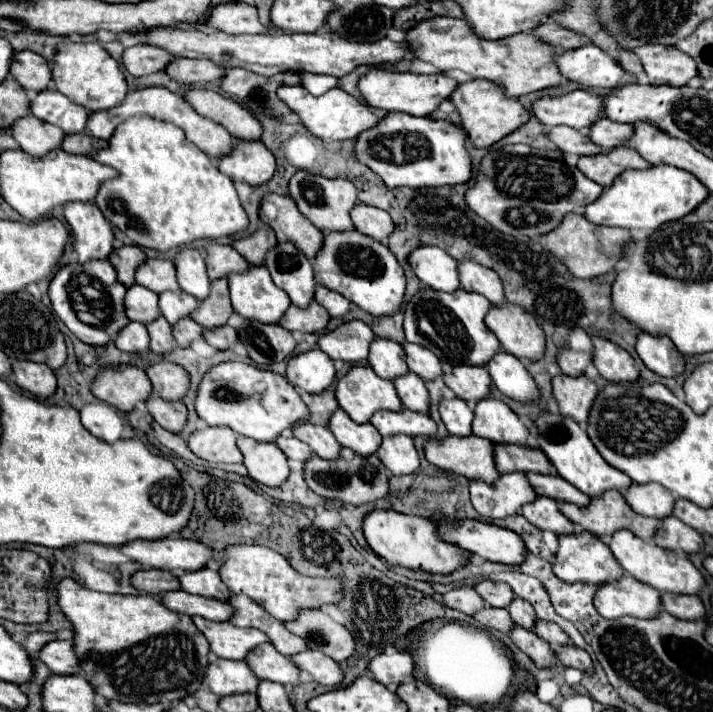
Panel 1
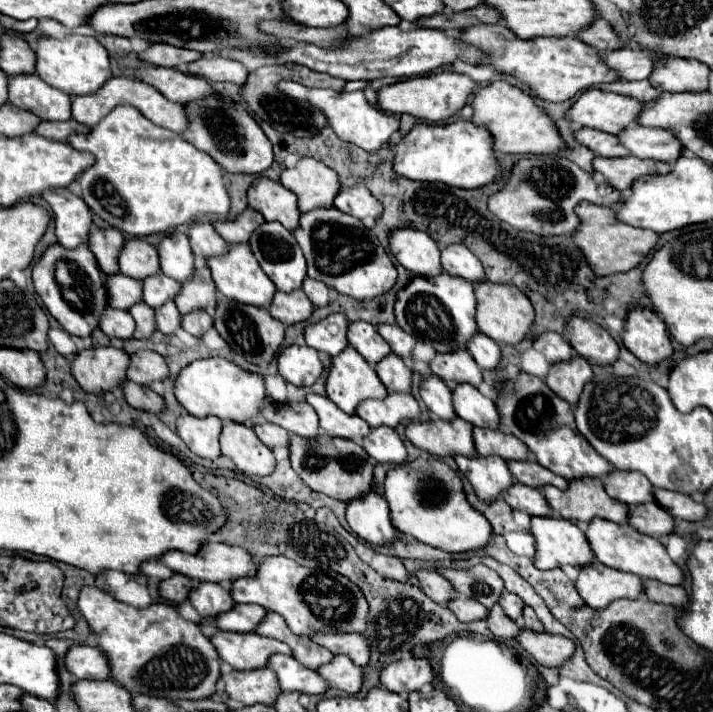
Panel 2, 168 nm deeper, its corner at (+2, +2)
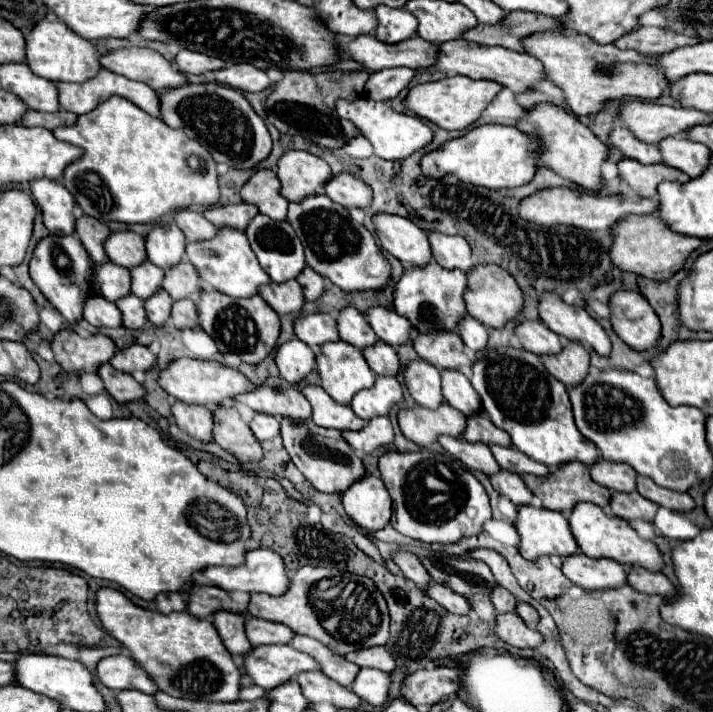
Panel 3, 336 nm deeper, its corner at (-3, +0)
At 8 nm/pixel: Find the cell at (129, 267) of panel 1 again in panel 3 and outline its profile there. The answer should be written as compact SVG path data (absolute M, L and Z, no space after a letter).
M82 216L76 220L76 234L82 240L84 248L88 250L94 264L106 264L108 256L104 252L104 240L112 234L108 226L92 216Z

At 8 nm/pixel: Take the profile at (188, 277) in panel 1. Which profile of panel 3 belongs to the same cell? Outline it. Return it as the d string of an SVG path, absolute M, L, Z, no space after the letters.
M172 222L172 224L158 224L148 236L146 236L146 252L148 260L160 268L172 268L184 258L186 238L184 232Z

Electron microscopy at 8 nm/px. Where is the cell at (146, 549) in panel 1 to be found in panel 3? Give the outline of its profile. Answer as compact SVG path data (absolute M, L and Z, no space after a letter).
M248 550L244 564L236 568L228 566L208 566L202 574L224 590L242 592L266 592L280 596L288 588L288 576L282 558L272 550Z

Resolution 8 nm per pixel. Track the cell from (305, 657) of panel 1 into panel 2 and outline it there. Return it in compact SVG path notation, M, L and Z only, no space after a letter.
M339 654L323 670L317 670L333 688L339 688L347 694L359 694L363 688L363 668L355 666L351 658Z

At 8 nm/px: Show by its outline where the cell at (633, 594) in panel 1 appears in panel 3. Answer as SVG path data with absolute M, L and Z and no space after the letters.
M576 554L564 558L562 572L568 580L572 580L582 590L608 590L608 588L622 588L628 584L626 570L614 560L608 558L588 558L586 554Z

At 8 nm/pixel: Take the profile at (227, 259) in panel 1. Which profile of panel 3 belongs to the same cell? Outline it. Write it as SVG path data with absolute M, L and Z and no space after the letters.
M184 208L184 210L176 212L174 220L176 220L176 224L180 226L180 230L186 234L186 238L190 242L210 240L218 232L218 228L214 224L210 224L200 212L194 212L190 208Z

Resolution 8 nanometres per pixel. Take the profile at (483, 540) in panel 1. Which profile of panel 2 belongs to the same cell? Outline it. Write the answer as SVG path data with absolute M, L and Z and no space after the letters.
M435 456L415 458L387 470L385 498L391 508L391 524L423 544L445 552L467 552L483 548L489 542L489 520L467 502L461 478L445 460Z

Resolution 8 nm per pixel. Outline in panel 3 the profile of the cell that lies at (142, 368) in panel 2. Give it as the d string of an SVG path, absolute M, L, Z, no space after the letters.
M134 344L134 346L124 348L122 352L116 352L110 364L120 372L132 372L132 370L148 372L156 364L156 354L152 354L146 346Z

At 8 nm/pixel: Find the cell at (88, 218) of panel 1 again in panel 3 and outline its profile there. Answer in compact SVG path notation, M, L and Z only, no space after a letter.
M48 178L32 182L32 196L42 208L44 226L56 236L68 236L76 232L76 216L72 194L64 188L62 182L54 182Z

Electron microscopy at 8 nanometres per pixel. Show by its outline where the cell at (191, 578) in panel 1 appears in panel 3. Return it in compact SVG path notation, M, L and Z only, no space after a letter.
M214 612L212 624L218 630L228 652L238 656L244 656L246 652L250 652L252 644L244 634L244 616L236 616L236 612Z

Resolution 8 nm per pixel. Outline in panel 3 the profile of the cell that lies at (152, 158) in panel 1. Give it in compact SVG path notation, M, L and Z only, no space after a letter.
M112 96L96 110L80 116L74 126L56 128L54 136L84 150L84 156L64 170L62 184L76 198L84 214L98 218L100 222L156 224L166 214L174 214L190 206L212 208L220 202L216 162L208 154L208 150L200 142L186 138L184 132L168 128L162 120L152 118L130 100L124 100L120 96Z

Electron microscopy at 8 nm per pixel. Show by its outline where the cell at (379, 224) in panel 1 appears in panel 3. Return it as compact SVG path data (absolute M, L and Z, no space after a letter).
M352 174L332 176L324 186L330 200L344 208L368 208L372 204L372 188Z

